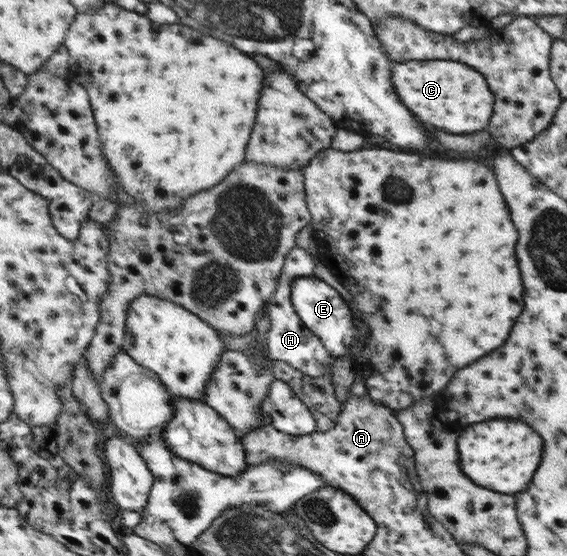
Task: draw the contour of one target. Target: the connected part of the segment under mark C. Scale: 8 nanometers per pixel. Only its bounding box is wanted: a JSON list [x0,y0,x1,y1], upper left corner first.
[391,60,493,135]

